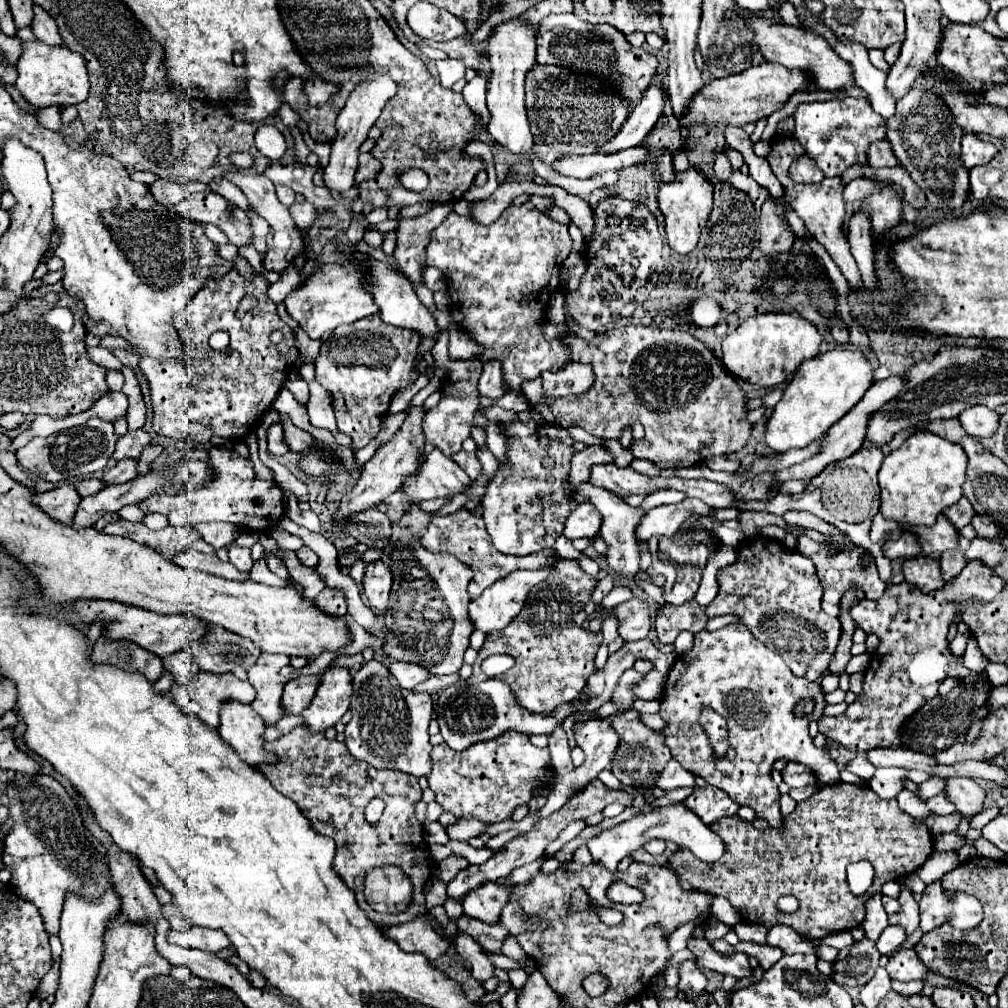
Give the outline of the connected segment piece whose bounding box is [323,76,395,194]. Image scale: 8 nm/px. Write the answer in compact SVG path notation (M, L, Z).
M369 76L365 80L361 80L357 84L357 88L351 92L347 104L343 106L343 110L339 113L336 126L337 138L333 140L333 150L331 150L331 160L327 164L327 168L323 170L323 180L325 180L325 188L329 192L337 192L343 194L347 192L353 184L355 184L355 168L357 168L357 156L359 156L359 146L361 142L367 138L369 128L373 126L373 122L379 118L385 102L395 96L395 82L389 76Z

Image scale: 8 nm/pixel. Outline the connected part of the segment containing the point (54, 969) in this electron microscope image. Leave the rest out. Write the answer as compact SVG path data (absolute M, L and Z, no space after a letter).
M55 958L55 964L51 966L51 970L41 978L41 984L39 984L35 996L39 1000L43 1000L43 998L55 994L55 990L57 990L57 978L59 978L59 958Z

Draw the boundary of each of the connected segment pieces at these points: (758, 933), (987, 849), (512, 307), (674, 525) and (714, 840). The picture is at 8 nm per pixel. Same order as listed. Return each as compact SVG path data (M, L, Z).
M739 922L735 926L739 940L747 940L747 942L757 942L757 944L766 943L767 928L758 924L747 924L747 922Z
M983 836L975 842L977 846L977 854L979 856L987 856L987 858L995 858L995 860L1005 860L1005 854L1001 854L991 842L987 842Z
M531 202L505 208L505 212L489 226L473 220L471 216L451 212L445 222L433 230L433 238L427 246L427 266L439 268L447 280L451 318L473 338L473 342L477 342L477 346L483 348L483 352L477 354L481 362L489 362L489 358L497 358L501 362L503 380L509 384L509 392L513 394L521 394L525 380L533 380L553 366L567 364L561 342L545 340L543 324L547 322L547 306L553 294L563 288L561 270L571 252L573 240L569 236L569 226L547 218Z
M685 498L683 502L677 504L665 504L649 510L641 524L637 526L637 540L649 540L651 536L673 536L679 526L691 518L703 518L703 516L713 516L717 508L699 502L699 498Z
M681 804L665 806L665 808L659 808L659 810L649 812L649 814L639 814L635 818L631 818L631 820L627 820L627 822L615 826L615 828L605 830L599 836L591 838L587 842L587 846L589 846L589 850L593 854L593 860L597 864L603 864L607 870L614 872L625 856L629 856L631 852L641 848L651 838L663 838L667 842L675 842L679 848L691 850L703 862L717 862L725 854L723 840L709 826L705 826L701 822L701 818L697 818L697 814L693 814L691 810L687 810Z

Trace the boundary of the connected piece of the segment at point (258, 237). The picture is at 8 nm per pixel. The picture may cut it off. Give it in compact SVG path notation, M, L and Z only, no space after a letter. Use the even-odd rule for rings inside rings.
M245 210L245 214L249 216L251 220L251 230L253 230L253 244L255 244L255 250L259 252L261 260L265 256L265 236L267 236L267 230L269 230L269 224L257 216L253 210Z

